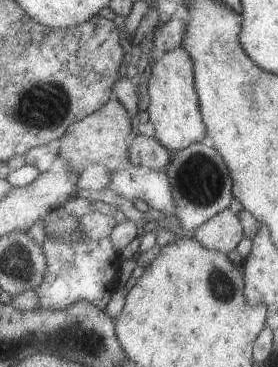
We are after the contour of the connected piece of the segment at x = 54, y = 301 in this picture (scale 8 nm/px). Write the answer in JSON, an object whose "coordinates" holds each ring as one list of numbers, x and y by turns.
{"coordinates":[[91,211,81,217,86,240,68,244,47,237,43,243,47,258,44,282,38,287,41,308,46,310,64,310,79,300,91,301,105,309,121,285,119,271,123,258,111,241,113,229,119,223,113,216]]}

